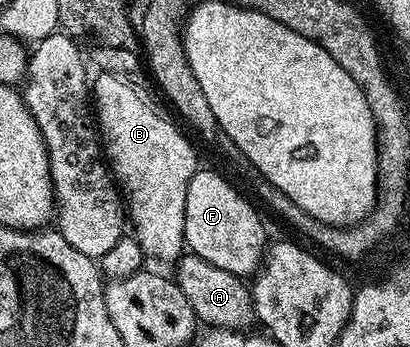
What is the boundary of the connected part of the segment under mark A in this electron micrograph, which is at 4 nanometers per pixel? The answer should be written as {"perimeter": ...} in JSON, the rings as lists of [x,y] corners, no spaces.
{"perimeter":[[[191,253],[180,256],[175,264],[174,278],[176,284],[186,293],[186,301],[190,301],[190,309],[194,309],[197,320],[209,328],[221,327],[227,331],[249,330],[248,326],[256,323],[256,310],[252,304],[252,292],[249,284],[234,273],[226,273],[226,269],[218,269],[218,265],[210,265],[210,261],[202,261],[202,257]]]}

